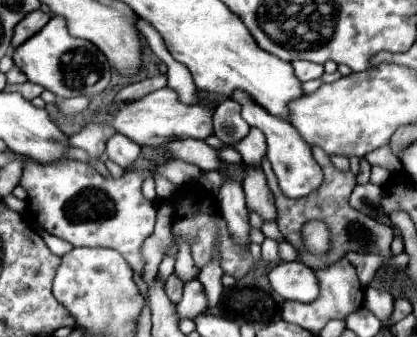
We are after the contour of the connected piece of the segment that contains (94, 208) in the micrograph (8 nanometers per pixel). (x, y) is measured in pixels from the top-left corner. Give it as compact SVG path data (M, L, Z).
M16 156L24 164L20 186L28 190L30 212L50 234L72 246L102 246L118 250L126 262L142 272L140 244L152 234L156 208L142 196L142 180L148 172L126 172L122 178L102 178L92 166L80 160L58 164L36 164L26 156Z

